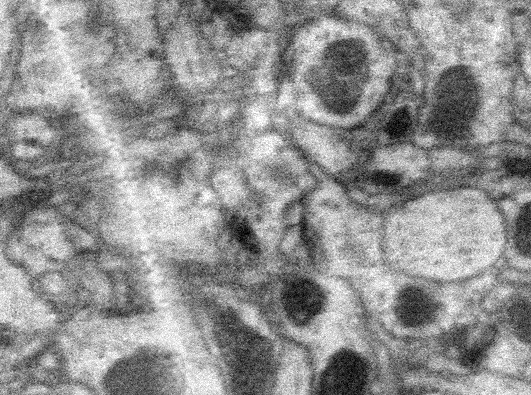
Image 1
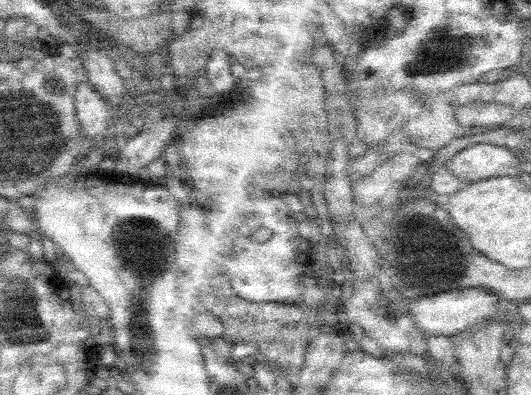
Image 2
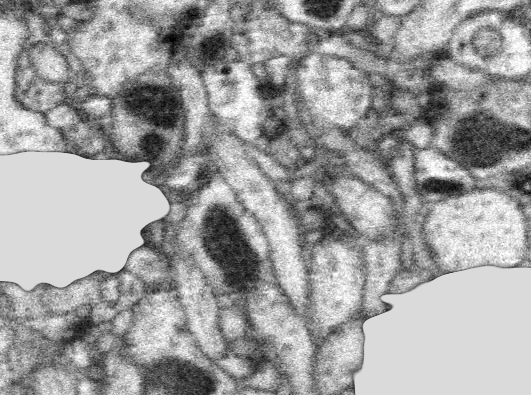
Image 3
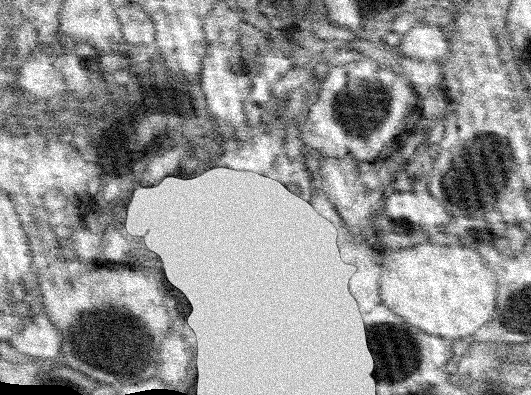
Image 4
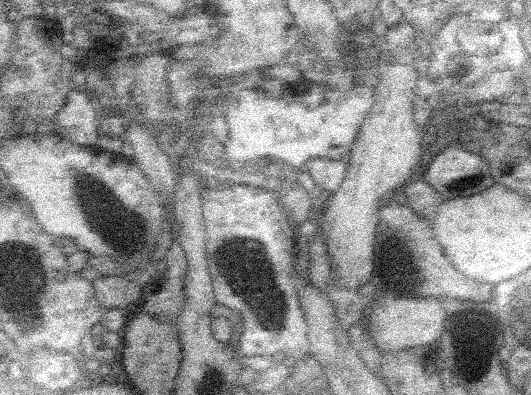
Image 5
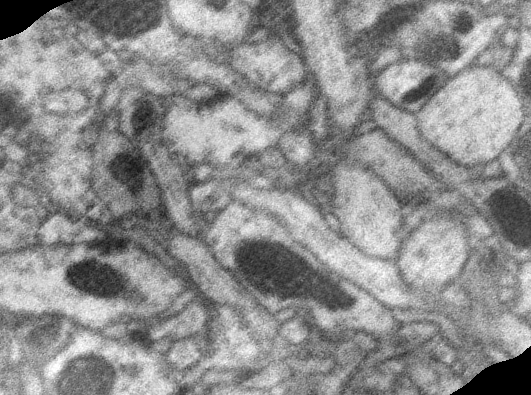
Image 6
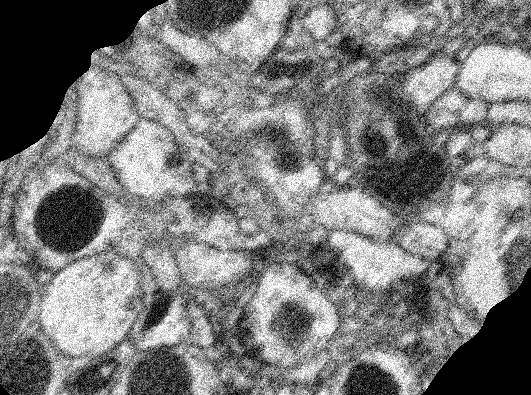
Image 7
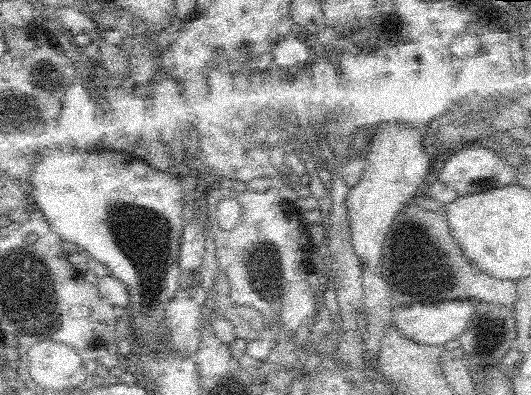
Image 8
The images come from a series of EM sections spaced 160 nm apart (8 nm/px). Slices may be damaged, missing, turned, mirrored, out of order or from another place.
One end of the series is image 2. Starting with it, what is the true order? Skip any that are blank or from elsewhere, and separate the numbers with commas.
2, 8, 5, 6, 3, 7, 4, 1

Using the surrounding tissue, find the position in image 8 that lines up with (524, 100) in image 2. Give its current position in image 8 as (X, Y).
(530, 107)

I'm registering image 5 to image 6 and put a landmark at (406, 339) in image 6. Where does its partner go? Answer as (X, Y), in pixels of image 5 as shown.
(313, 391)

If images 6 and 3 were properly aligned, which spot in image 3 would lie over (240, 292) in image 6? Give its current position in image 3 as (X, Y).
(195, 266)

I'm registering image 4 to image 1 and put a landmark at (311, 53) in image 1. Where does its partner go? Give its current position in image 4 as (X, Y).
(349, 80)

